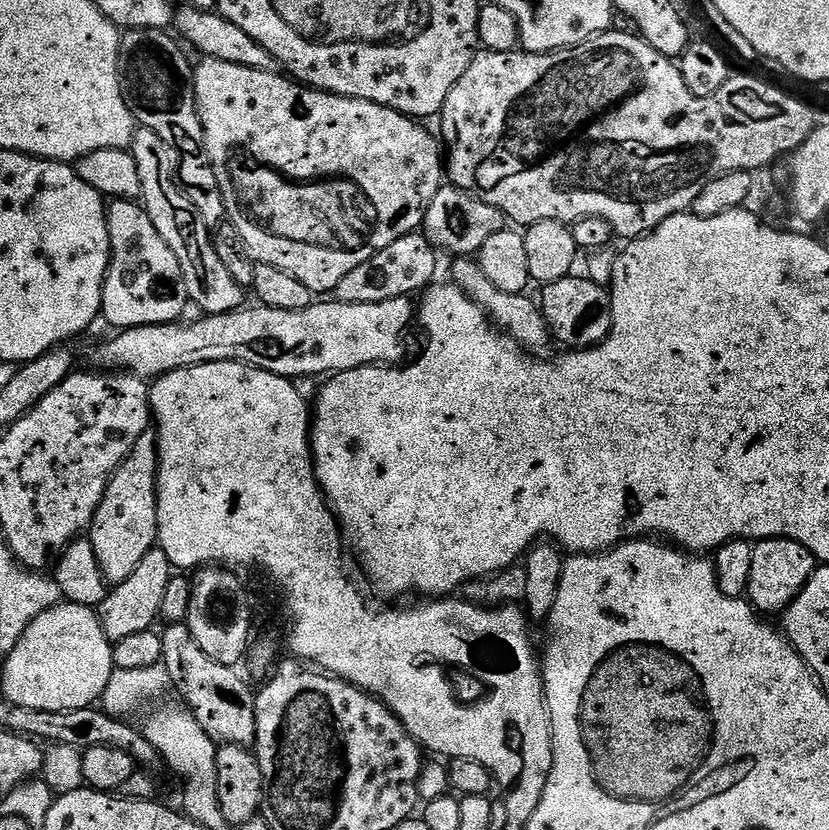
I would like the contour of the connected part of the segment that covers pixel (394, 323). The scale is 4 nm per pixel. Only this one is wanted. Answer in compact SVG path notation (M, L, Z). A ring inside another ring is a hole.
M409 297L394 298L390 302L370 302L369 304L320 304L313 302L306 310L274 310L263 306L248 308L241 306L235 312L226 314L201 315L201 320L193 324L177 322L175 324L155 324L126 328L115 333L109 344L104 344L96 352L96 360L101 369L134 372L145 378L159 378L167 372L179 368L198 366L206 362L242 362L255 368L266 370L270 374L287 376L314 375L317 378L329 374L349 372L355 368L384 366L388 360L396 360L404 352L404 335L408 327L414 324L413 301Z

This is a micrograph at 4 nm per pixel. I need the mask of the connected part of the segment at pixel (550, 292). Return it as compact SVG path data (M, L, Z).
M569 274L566 278L558 278L558 282L550 282L543 285L541 296L538 296L540 311L544 313L544 321L548 324L549 333L556 336L564 343L563 347L568 350L579 350L581 348L595 348L596 345L607 340L612 329L612 297L609 289L597 284L587 275Z

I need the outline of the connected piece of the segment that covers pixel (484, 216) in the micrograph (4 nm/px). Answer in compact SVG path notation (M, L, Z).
M441 186L438 194L434 194L434 202L430 202L430 210L426 210L422 234L432 243L432 247L441 253L453 252L453 257L468 258L479 253L490 234L498 234L505 231L505 228L506 217L494 206L460 188Z

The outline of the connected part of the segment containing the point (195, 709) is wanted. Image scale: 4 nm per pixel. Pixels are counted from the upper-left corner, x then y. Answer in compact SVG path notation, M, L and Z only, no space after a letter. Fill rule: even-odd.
M187 623L168 624L165 629L160 638L164 669L170 674L175 695L181 696L179 699L195 715L202 730L206 730L206 734L217 746L255 745L256 698L253 689L248 689L247 682L239 676L236 668L222 666L222 662L214 662L210 654L205 654L202 646L194 642Z

